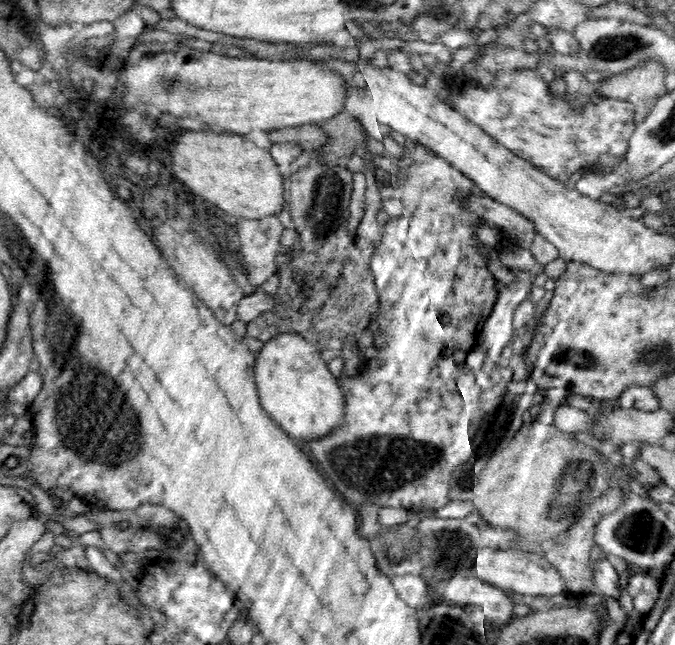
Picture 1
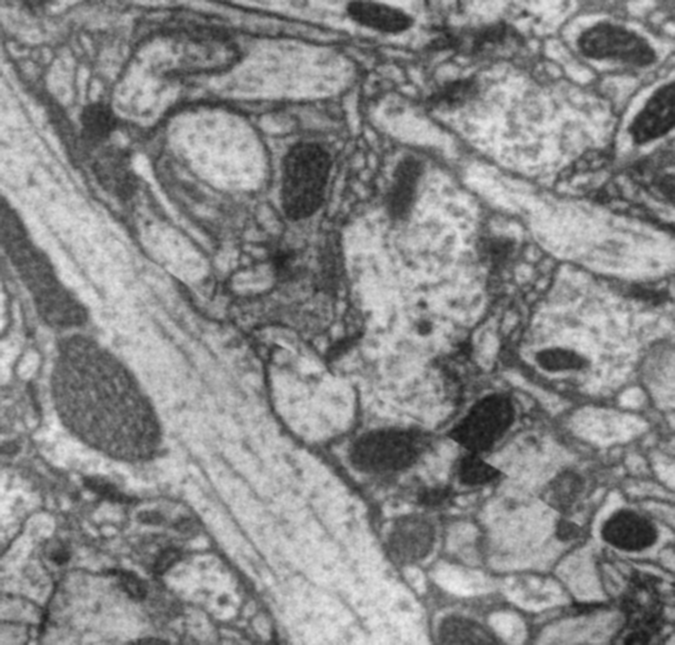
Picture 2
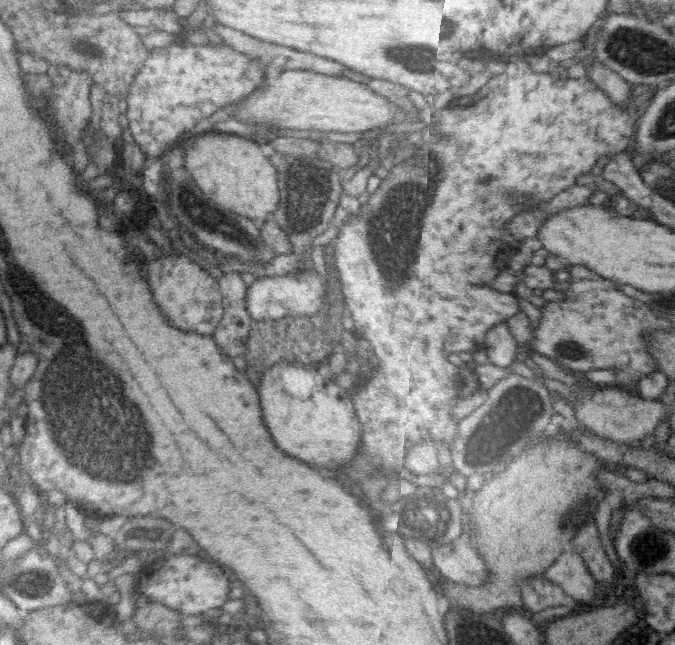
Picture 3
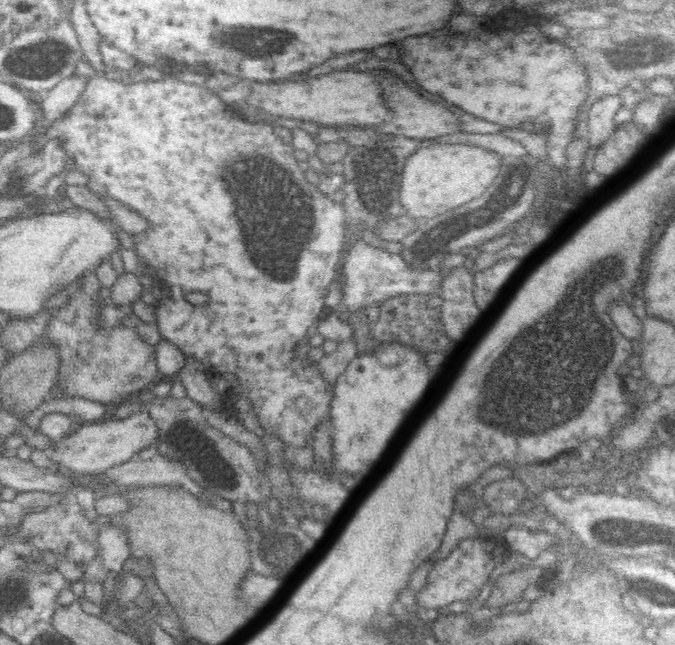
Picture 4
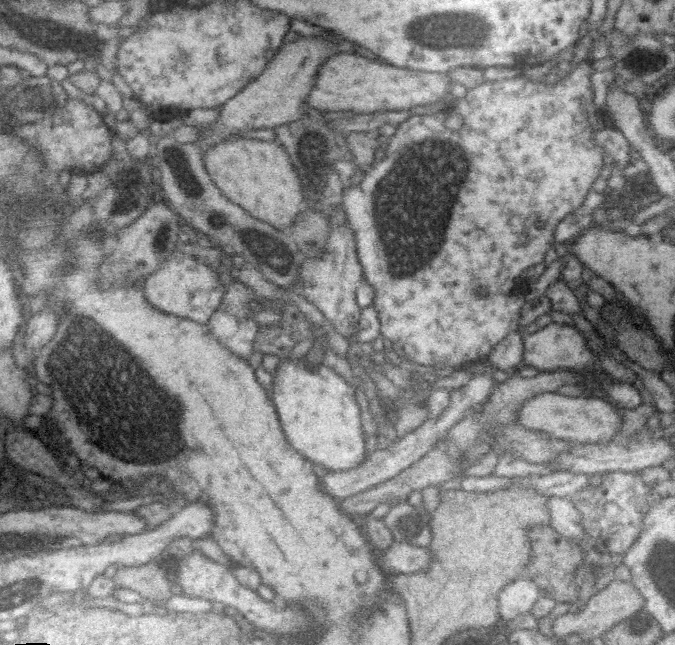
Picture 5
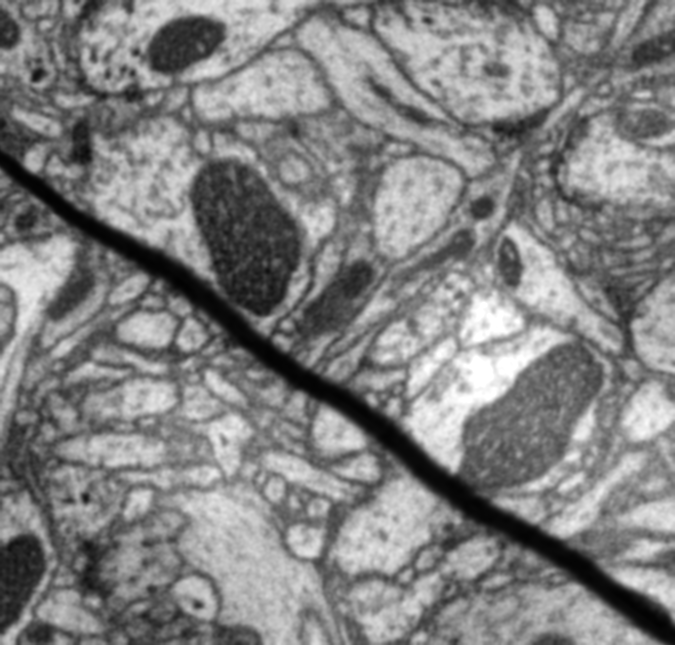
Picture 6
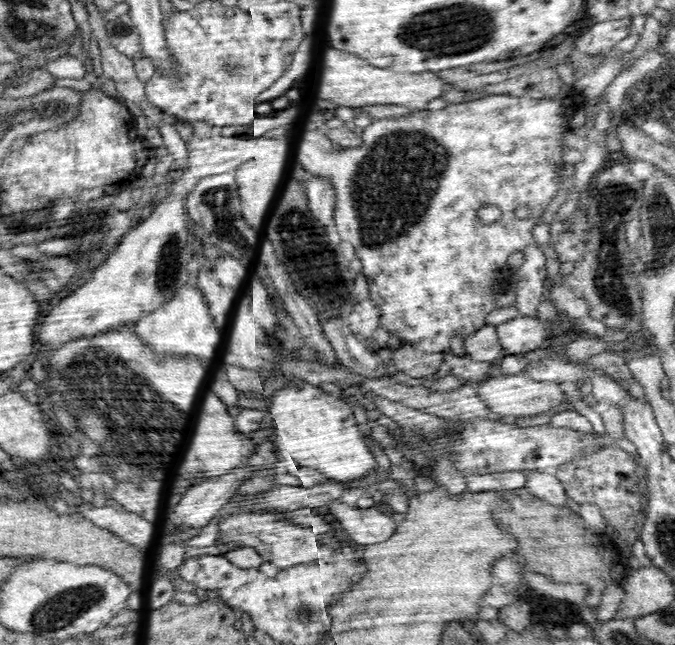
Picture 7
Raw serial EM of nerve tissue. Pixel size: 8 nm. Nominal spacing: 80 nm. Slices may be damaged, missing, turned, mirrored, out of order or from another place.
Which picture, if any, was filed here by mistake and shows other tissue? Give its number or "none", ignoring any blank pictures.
none

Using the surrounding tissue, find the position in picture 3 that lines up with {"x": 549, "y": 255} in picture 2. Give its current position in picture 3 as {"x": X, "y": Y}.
{"x": 557, "y": 257}

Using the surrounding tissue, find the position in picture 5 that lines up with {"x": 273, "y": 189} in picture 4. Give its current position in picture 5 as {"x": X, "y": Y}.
{"x": 413, "y": 178}

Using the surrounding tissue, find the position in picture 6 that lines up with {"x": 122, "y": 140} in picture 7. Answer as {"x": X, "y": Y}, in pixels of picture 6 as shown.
{"x": 577, "y": 152}

